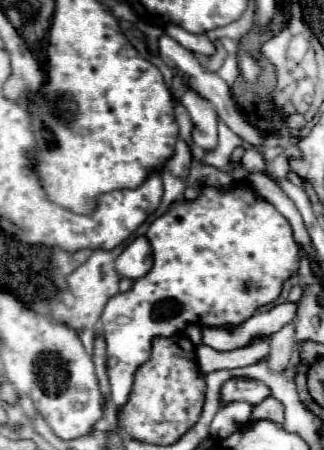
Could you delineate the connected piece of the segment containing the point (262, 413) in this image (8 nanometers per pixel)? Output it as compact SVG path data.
M268 397L254 407L252 421L256 421L256 419L270 419L270 421L282 423L284 421L284 405L278 399Z

